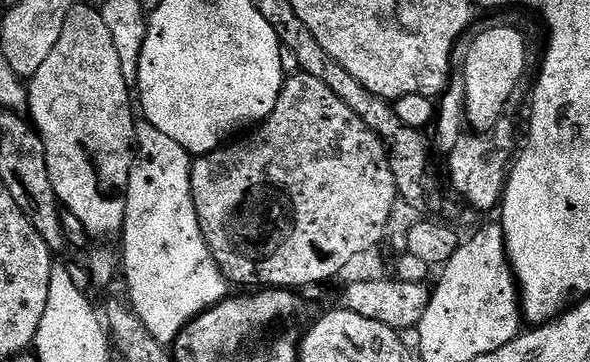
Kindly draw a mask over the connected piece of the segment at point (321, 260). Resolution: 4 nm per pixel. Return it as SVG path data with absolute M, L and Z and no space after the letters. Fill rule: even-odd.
M300 72L290 73L286 77L279 92L279 100L275 100L271 116L256 129L230 141L220 150L212 150L210 154L194 157L192 163L191 188L195 200L195 212L199 216L199 226L205 237L205 243L223 276L230 283L238 282L241 288L301 288L299 286L317 286L320 282L335 277L344 266L351 265L360 254L365 254L380 244L381 237L384 236L385 229L393 218L393 205L398 205L399 202L395 176L389 167L389 156L384 142L377 137L374 130L363 124L363 120L359 120L359 116L355 116L355 112L351 112L351 108L347 108L347 104L343 104L343 100L339 100L339 96L335 96L335 92L331 92L331 88L327 88L321 80L315 80L315 76Z

